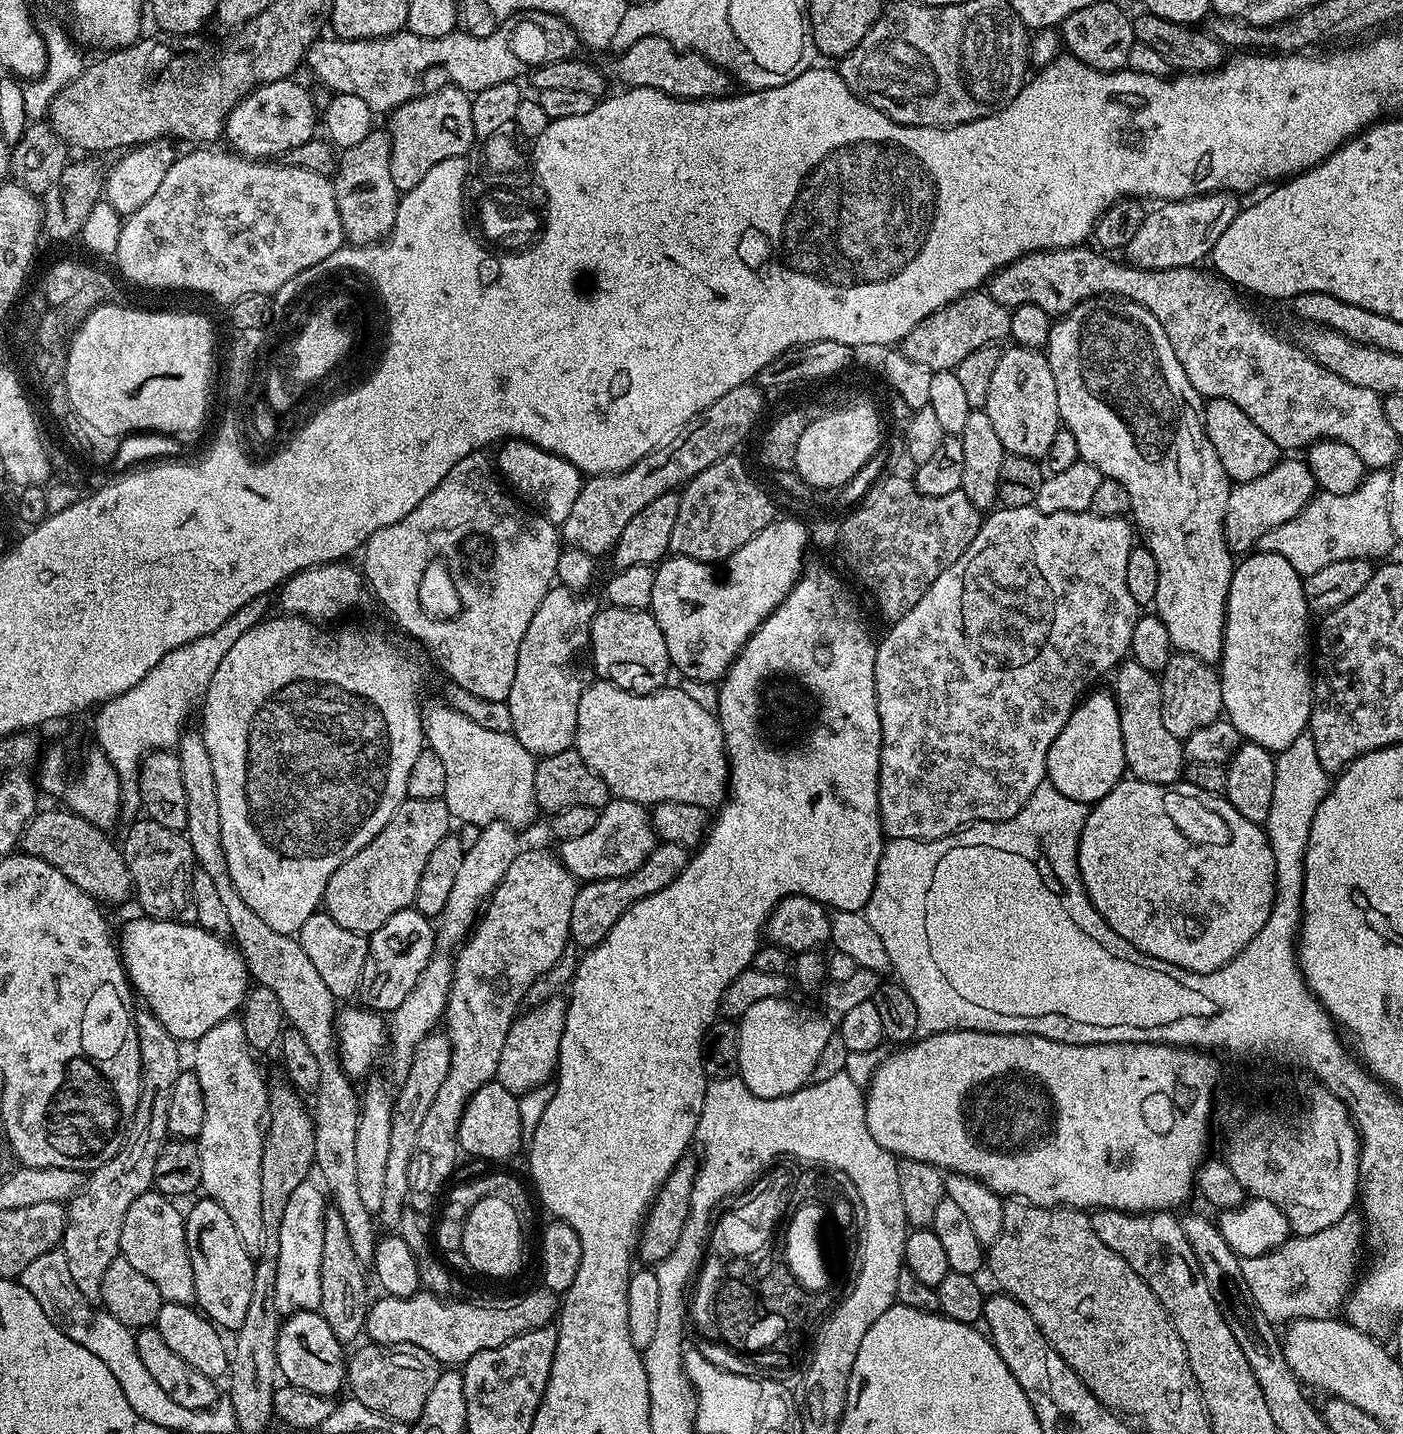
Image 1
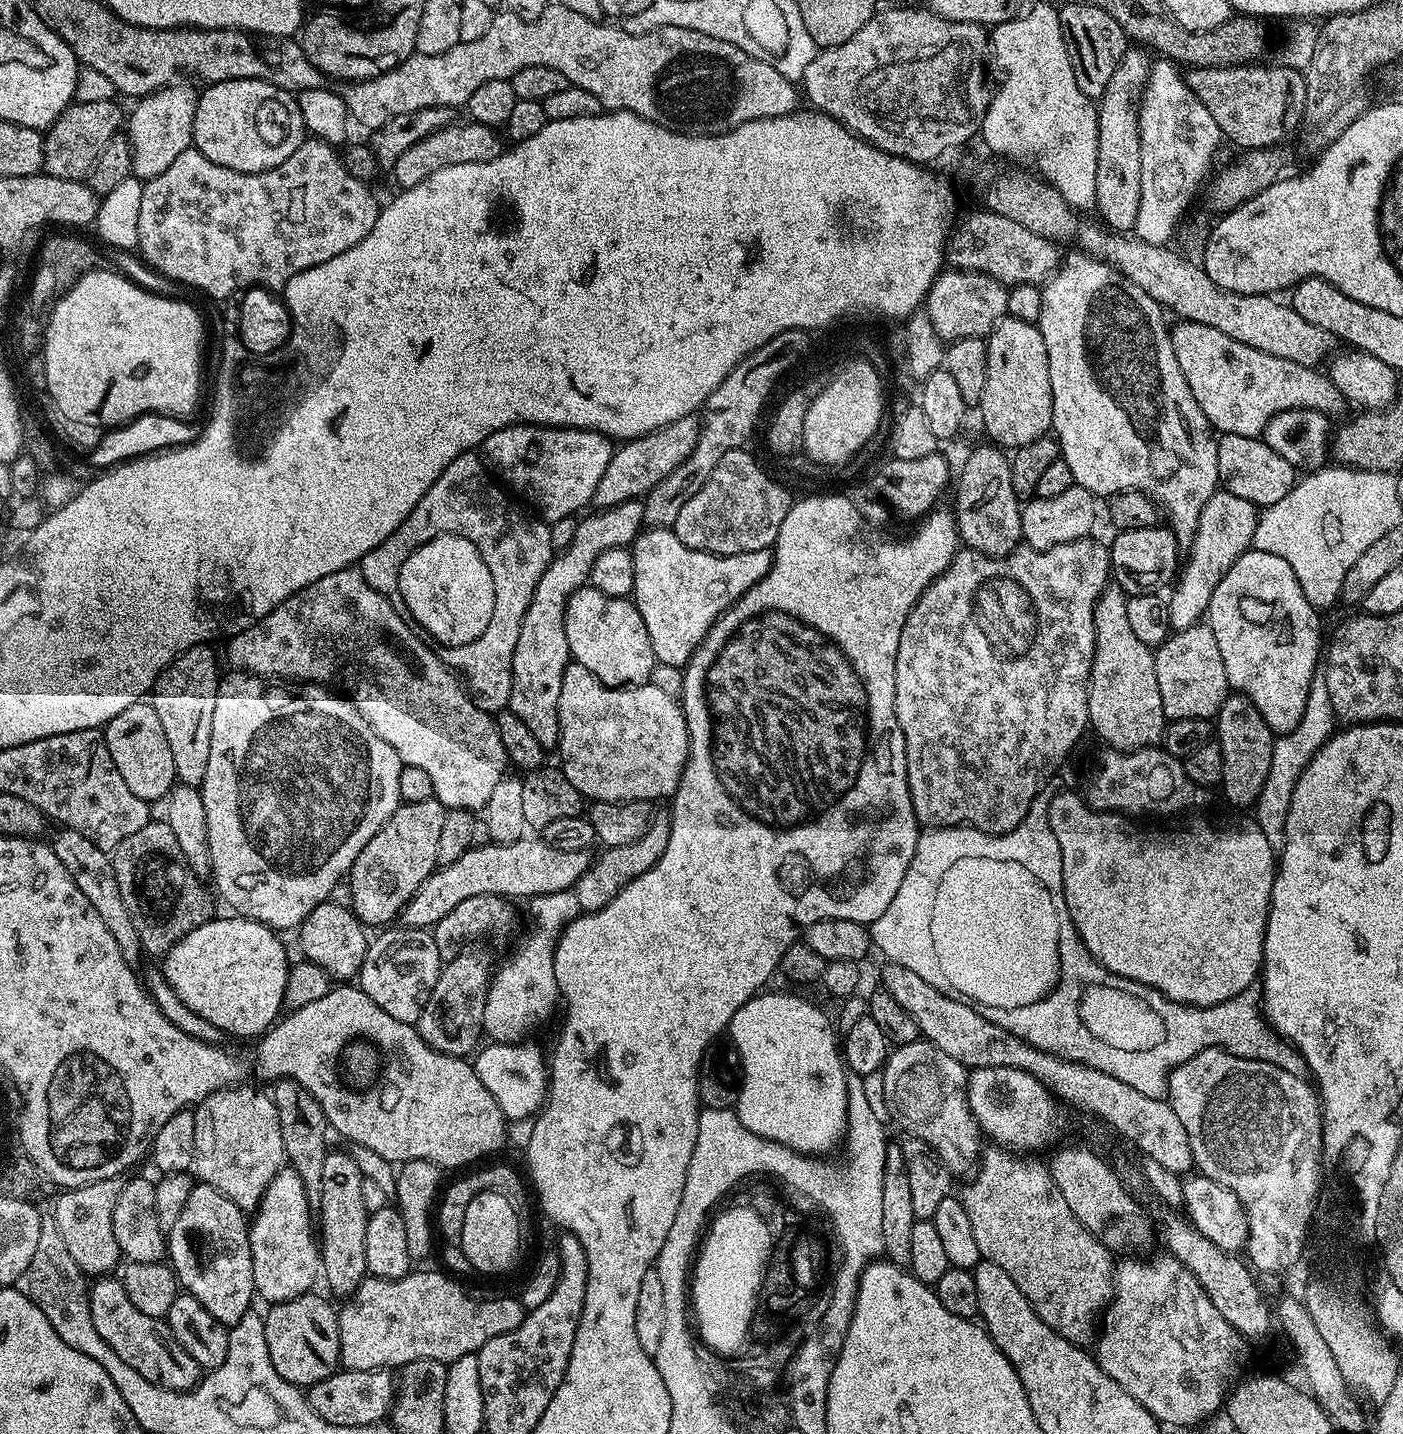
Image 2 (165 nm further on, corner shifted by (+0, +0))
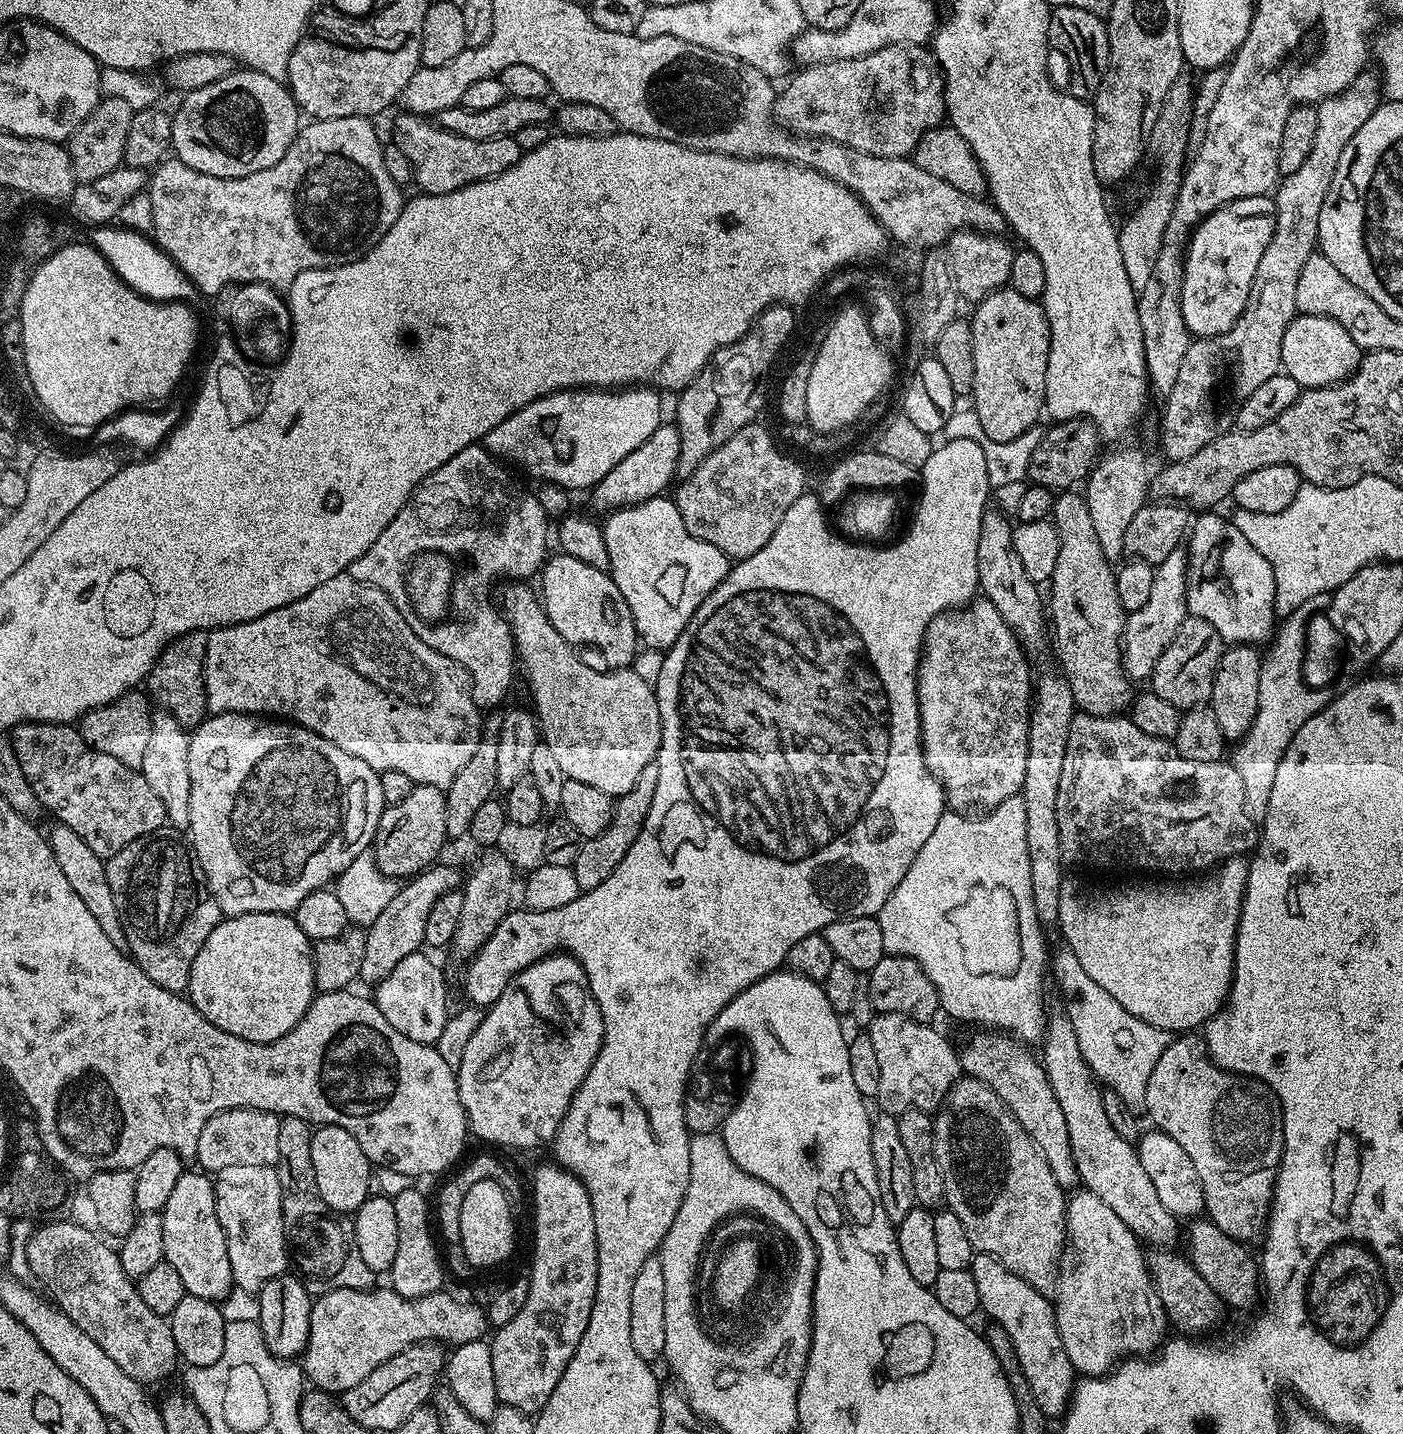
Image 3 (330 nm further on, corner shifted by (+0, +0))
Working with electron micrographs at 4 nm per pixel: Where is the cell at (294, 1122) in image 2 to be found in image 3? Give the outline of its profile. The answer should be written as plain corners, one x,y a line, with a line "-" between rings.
297,1116
283,1117
278,1130
282,1218
291,1263
305,1281
317,1280
324,1284
320,1286
328,1290
371,1289
377,1283
378,1276
370,1270
370,1266
366,1266
366,1262
362,1262
353,1221
347,1215
330,1210
330,1206
322,1202
322,1194
318,1194
314,1162
310,1159
310,1138
313,1131
313,1125

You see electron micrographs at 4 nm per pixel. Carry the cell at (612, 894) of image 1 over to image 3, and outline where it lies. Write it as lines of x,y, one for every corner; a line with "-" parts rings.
653,762
646,766
646,770
642,770
642,774
638,774
638,782
634,782
634,786
630,786
630,790
613,803
612,817
606,830
581,843
578,858
571,866
574,870
574,878
578,878
581,892
589,892
594,890
594,886
602,886
602,882
606,882
606,878
610,878
610,874
618,870
618,862
626,858
630,846
634,846
634,838
638,838
646,822
646,814
650,810
650,802
654,802
654,789
657,786
658,766

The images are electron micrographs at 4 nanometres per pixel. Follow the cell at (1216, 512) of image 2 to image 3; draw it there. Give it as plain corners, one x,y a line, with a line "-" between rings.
1183,547
1174,550
1174,554
1166,557
1166,562
1155,565
1154,586
1150,590
1150,598
1142,610
1127,613
1124,622
1124,638
1122,641
1122,659
1124,671
1129,680
1147,681
1151,677
1154,666
1158,666
1158,658
1170,646
1170,642
1178,634
1182,622
1188,619
1188,553

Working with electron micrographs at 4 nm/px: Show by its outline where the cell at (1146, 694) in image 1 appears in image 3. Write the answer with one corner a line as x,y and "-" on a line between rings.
1064,490
1053,499
1052,515
1050,517
1052,525
1058,530
1058,542
1060,549
1058,550
1058,562
1054,565
1054,574
1050,581
1050,589
1052,593
1047,593
1046,608
1050,613
1050,628
1056,631
1056,656
1060,659
1059,667
1062,669
1062,675
1067,680
1072,697
1076,700
1076,707
1081,712
1089,712
1091,716
1119,716
1129,711
1132,697
1134,695
1133,681
1129,680
1127,672
1124,671
1124,661
1122,659
1122,641
1124,638
1124,622
1126,613
1122,602
1118,602
1118,586
1116,585
1116,573
1113,565
1102,554
1102,546
1098,546
1098,534
1094,534
1094,522
1090,522
1090,510
1088,509
1087,499
1083,495
1079,496
1079,491

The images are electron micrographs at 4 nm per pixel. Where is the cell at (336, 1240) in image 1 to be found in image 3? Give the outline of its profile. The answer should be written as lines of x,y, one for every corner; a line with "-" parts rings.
319,1125
310,1138
310,1159
314,1162
314,1178
318,1181
318,1194
322,1194
322,1202
326,1202
326,1206
335,1212
355,1214
373,1191
374,1166
366,1154
362,1154
362,1146
358,1146
354,1134
350,1134
350,1130
342,1130
342,1126

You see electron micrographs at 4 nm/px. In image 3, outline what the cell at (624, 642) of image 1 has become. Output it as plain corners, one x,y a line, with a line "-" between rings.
552,554
545,559
538,573
538,595
544,612
550,618
554,630
570,645
589,644
600,651
609,669
627,668
638,653
638,637
630,606
622,598
622,590
614,586
611,575
603,568
586,566
578,558

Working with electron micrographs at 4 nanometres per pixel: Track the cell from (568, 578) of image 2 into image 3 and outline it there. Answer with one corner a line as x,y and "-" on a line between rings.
661,422
638,446
638,450
630,450
606,478
602,478
591,489
592,504
600,511
600,514
607,514
617,508
629,508
632,504
641,504
650,498
667,493
669,490
668,482
676,476
676,467
678,466
678,450
680,449
680,435
676,429
675,423

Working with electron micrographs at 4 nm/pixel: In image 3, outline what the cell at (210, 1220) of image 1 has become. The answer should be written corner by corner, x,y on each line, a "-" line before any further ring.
185,1170
182,1178
178,1178
164,1211
160,1213
164,1263
178,1270
178,1278
182,1278
187,1295
224,1302
234,1292
234,1285
226,1234
218,1220
216,1186
209,1177
208,1180
204,1177
207,1175
203,1171
195,1171

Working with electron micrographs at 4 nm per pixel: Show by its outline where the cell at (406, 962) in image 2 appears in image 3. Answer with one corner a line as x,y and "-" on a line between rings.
418,951
402,958
402,962
375,985
374,1003
382,1010
382,1018
386,1018
398,1034
406,1034
413,1042
435,1045
450,1019
448,984
444,981
443,970
424,955
423,951

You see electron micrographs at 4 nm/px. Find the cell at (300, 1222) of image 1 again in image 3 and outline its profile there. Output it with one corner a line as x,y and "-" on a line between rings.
226,1166
215,1173
218,1220
226,1234
232,1283
244,1292
259,1293
260,1287
270,1278
283,1276
290,1268
290,1253
282,1218
282,1186
280,1173
272,1166

